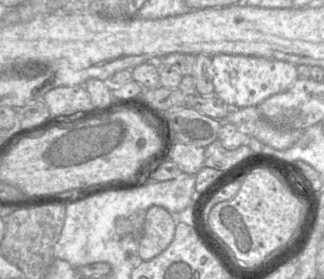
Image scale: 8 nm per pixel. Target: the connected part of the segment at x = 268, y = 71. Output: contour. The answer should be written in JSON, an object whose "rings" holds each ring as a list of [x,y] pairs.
{"rings":[[[246,55],[212,56],[211,76],[214,93],[230,108],[257,106],[267,98],[288,90],[298,79],[297,66],[281,60]]]}

